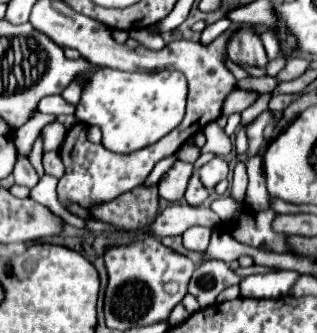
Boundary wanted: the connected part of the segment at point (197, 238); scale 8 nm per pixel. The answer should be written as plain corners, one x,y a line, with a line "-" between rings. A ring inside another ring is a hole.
192,226
184,232
184,246
188,250
206,250
206,246
210,242
210,234
212,234
210,228

